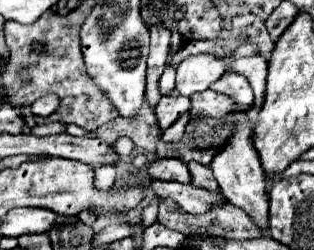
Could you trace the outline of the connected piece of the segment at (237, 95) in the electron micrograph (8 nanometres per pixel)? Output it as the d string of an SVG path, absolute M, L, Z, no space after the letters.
M225 72L213 86L211 90L219 92L219 94L227 94L231 96L237 104L253 104L253 90L249 86L249 82L235 72Z

